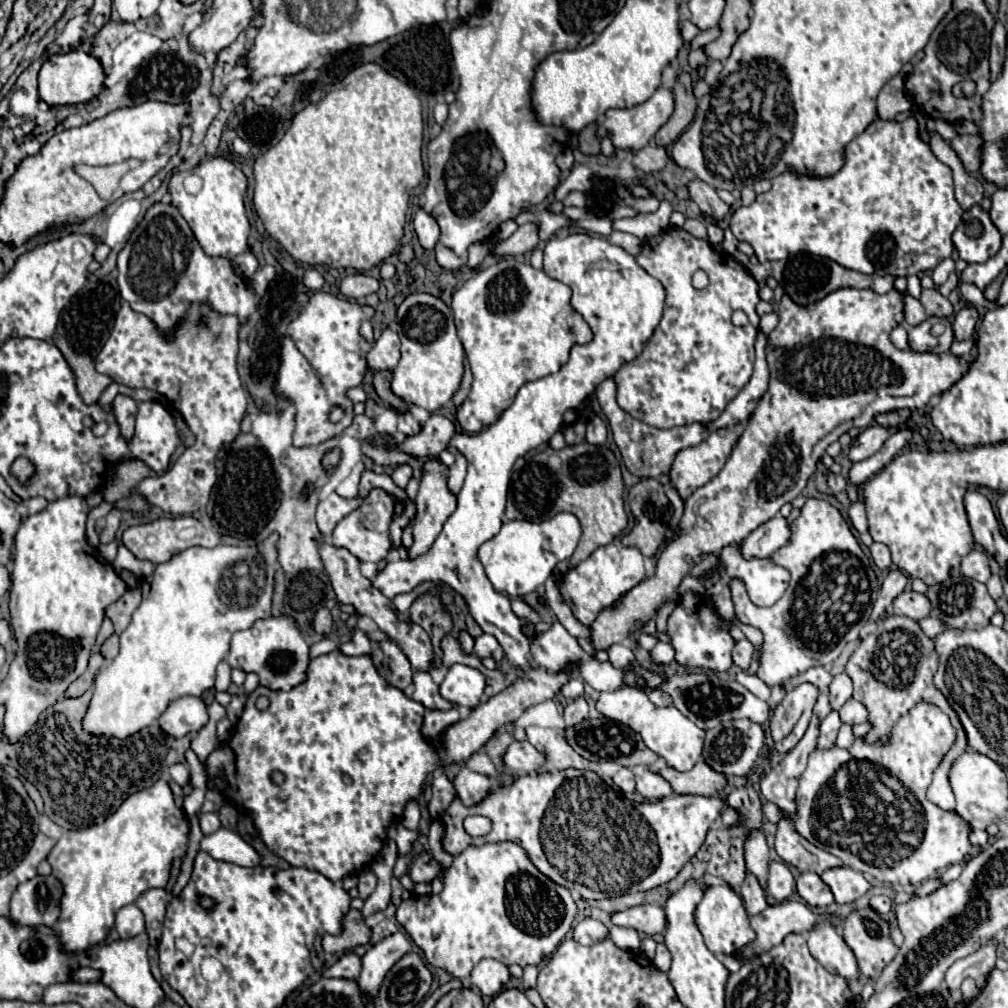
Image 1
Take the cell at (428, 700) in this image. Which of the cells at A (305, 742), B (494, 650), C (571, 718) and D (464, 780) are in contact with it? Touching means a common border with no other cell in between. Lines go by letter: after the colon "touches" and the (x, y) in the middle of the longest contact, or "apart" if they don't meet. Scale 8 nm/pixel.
A: touches (420, 702)
B: apart
C: apart
D: apart

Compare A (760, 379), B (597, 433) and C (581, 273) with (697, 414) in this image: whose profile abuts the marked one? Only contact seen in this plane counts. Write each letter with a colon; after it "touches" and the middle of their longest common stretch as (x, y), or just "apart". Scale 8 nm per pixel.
A: touches (744, 385)
B: apart
C: touches (659, 320)

